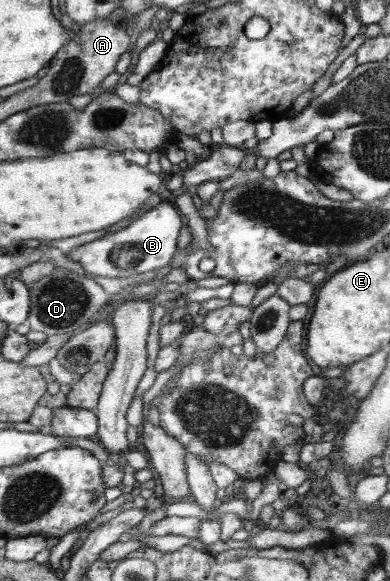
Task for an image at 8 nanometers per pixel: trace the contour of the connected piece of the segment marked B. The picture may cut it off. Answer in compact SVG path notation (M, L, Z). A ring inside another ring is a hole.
M159 203L145 214L129 224L126 229L115 233L107 233L98 239L73 248L67 257L79 262L85 274L106 276L109 278L125 278L141 272L160 269L167 266L177 252L177 236L185 227L176 205L172 203Z

